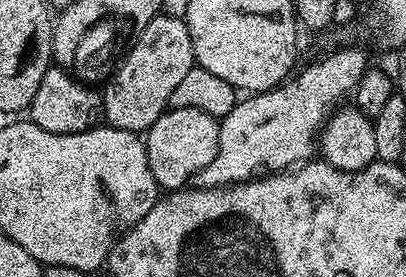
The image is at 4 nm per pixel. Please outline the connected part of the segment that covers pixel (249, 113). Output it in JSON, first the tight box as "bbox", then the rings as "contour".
{"bbox":[195,47,370,187],"contour":[[[344,47],[341,51],[336,51],[333,55],[328,55],[325,59],[320,59],[317,63],[309,65],[305,71],[297,70],[287,81],[280,84],[279,87],[273,87],[270,91],[261,91],[259,93],[249,94],[247,97],[241,98],[237,102],[234,109],[230,109],[230,113],[219,120],[220,136],[218,137],[218,153],[214,157],[214,161],[210,161],[210,165],[206,165],[206,169],[202,169],[202,173],[198,173],[195,177],[195,182],[201,187],[226,187],[234,183],[246,183],[249,179],[263,177],[269,173],[279,173],[285,169],[291,169],[297,165],[303,165],[313,158],[318,151],[318,136],[328,118],[345,102],[344,99],[355,92],[356,86],[360,79],[364,76],[365,71],[370,66],[370,60],[363,55],[356,47]]]}

